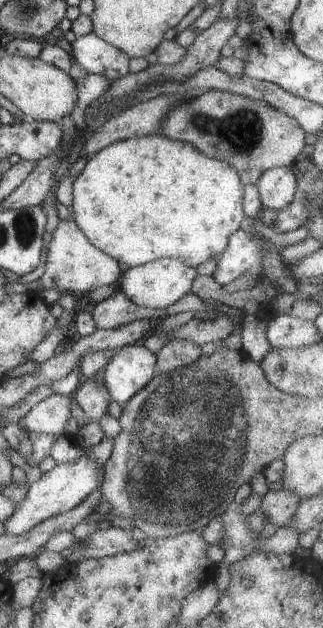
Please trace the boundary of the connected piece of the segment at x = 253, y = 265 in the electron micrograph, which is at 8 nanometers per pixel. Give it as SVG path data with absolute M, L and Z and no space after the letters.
M238 229L229 237L224 252L217 258L213 277L218 284L230 284L240 274L259 269L264 256L264 244L271 244L264 237L257 237L246 229Z

